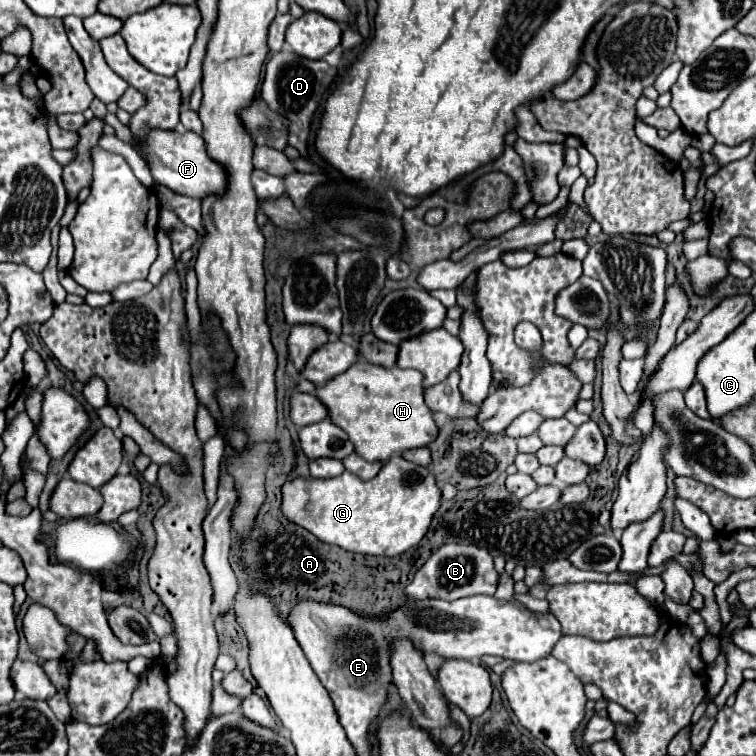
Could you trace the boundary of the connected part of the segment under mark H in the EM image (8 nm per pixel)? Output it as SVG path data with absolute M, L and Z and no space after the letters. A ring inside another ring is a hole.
M360 358L344 374L316 388L316 396L326 404L330 420L340 426L368 462L388 462L392 454L428 446L438 436L434 414L424 402L424 374L404 368L382 368Z

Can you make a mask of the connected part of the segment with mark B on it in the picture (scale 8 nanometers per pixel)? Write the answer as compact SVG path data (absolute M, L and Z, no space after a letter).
M444 544L426 560L422 568L414 574L412 582L404 588L410 600L424 600L424 598L442 598L442 600L456 600L472 594L494 594L498 574L494 572L492 556L486 548L478 548L474 544Z

